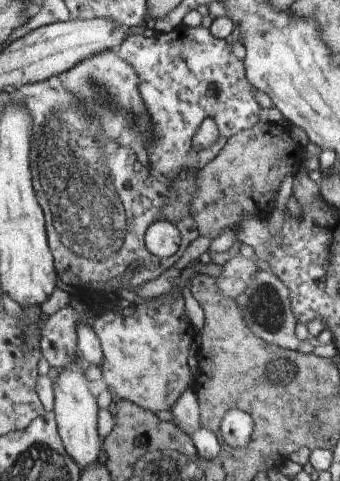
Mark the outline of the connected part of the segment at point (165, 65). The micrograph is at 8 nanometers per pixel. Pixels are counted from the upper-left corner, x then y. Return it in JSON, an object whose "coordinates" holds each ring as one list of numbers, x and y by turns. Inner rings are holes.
{"coordinates":[[181,24,168,34,159,33,153,37,146,37,144,33,130,35,118,49,118,53,136,69,140,77,140,93,153,124,151,144,147,148,149,163,154,174,165,181,188,177,192,175,192,171,203,171,224,150,228,140,240,131,256,127,256,123,260,122,263,108,254,97,255,87,247,79,245,61,240,61,236,53,232,53,230,43,226,39,214,37,208,27,188,27],[208,117,216,121,220,129,220,139,208,149,197,150,193,146,193,139]]}

